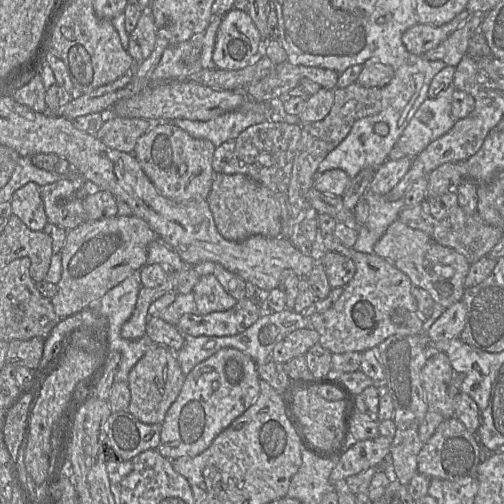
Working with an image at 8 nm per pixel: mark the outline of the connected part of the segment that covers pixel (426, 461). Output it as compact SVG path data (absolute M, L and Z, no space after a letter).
M456 417L444 419L418 455L418 472L430 479L438 478L466 484L476 477L480 464L480 442Z

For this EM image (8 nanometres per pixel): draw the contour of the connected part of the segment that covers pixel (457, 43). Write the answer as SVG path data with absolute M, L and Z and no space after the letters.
M471 14L466 23L453 32L437 47L427 51L422 56L430 61L443 61L447 65L456 67L464 55L472 35L480 29L485 14Z

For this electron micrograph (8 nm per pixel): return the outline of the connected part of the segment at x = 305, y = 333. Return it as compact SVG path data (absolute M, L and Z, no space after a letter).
M298 329L280 342L272 351L272 361L285 364L298 356L305 356L307 351L319 343L319 334L315 329Z

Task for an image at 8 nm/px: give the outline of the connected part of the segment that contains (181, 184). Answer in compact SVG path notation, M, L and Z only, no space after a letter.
M156 122L137 140L133 155L161 195L175 202L188 202L208 198L215 175L212 168L215 148L210 140L193 138L186 131L169 122Z

